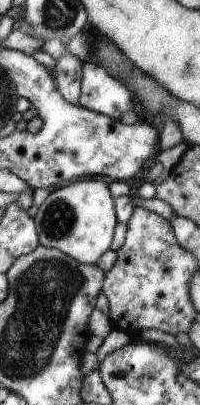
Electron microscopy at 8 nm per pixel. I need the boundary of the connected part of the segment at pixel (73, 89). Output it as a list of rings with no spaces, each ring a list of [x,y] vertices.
[[[67,53],[58,58],[51,69],[61,96],[74,105],[79,105],[81,67],[82,62],[75,55]]]

